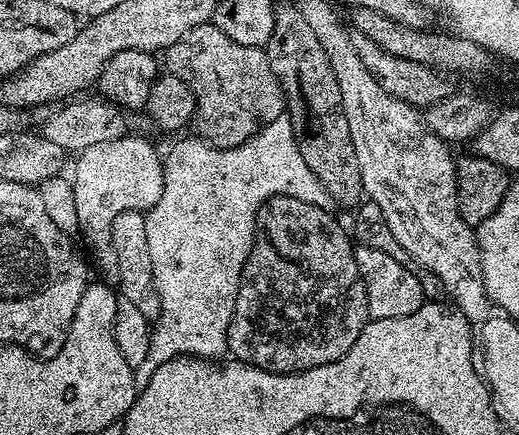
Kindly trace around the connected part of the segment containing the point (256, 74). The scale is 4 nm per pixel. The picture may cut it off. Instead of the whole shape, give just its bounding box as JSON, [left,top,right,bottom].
[164,23,286,147]

